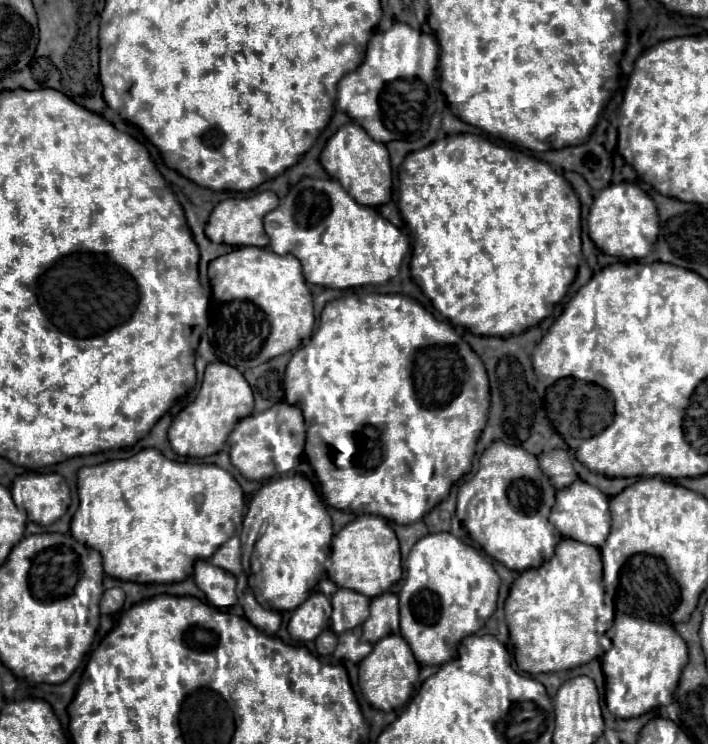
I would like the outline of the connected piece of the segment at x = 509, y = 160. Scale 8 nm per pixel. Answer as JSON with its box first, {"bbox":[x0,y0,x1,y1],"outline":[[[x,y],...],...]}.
{"bbox":[399,134,581,338],"outline":[[[453,134],[443,140],[435,140],[431,146],[405,156],[399,170],[399,210],[403,220],[407,222],[409,234],[415,240],[415,252],[411,260],[413,280],[443,318],[447,318],[455,326],[465,326],[477,336],[507,338],[511,334],[519,334],[531,326],[537,326],[553,312],[555,304],[567,294],[567,288],[575,280],[581,256],[581,209],[575,190],[547,162],[531,158],[519,150],[495,146],[493,142],[475,134]]]}

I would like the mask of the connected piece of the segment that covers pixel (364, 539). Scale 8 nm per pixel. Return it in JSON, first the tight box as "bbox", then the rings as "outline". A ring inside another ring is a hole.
{"bbox":[325,515,403,598],"outline":[[[358,515],[349,522],[331,543],[331,554],[325,562],[328,577],[339,586],[349,588],[369,598],[389,590],[403,574],[399,540],[381,516]]]}

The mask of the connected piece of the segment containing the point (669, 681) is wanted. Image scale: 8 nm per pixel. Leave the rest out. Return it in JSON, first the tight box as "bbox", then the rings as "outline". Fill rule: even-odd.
{"bbox":[601,613,687,718],"outline":[[[617,613],[606,633],[613,646],[601,658],[605,674],[605,702],[617,718],[635,718],[653,708],[667,706],[687,664],[687,644],[671,624],[655,624],[643,618]]]}

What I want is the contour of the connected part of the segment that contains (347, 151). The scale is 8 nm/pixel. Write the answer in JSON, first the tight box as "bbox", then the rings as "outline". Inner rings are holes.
{"bbox":[321,122,391,208],"outline":[[[349,122],[341,126],[325,144],[321,152],[321,164],[325,172],[339,180],[343,188],[363,206],[377,208],[391,198],[391,164],[389,152],[381,142],[375,142],[357,122]]]}

